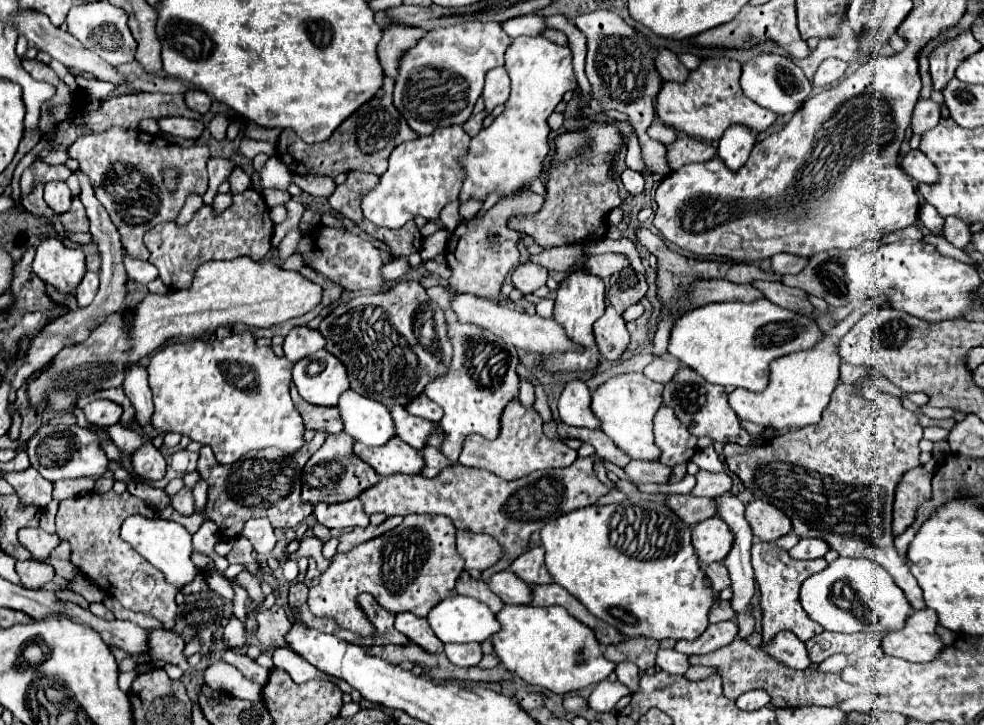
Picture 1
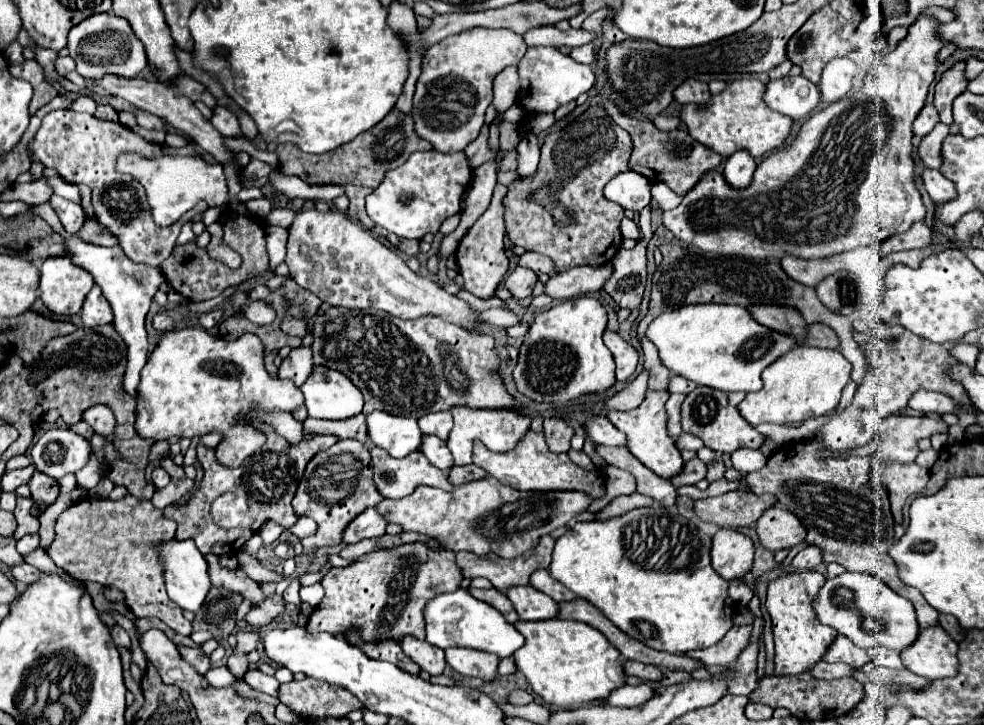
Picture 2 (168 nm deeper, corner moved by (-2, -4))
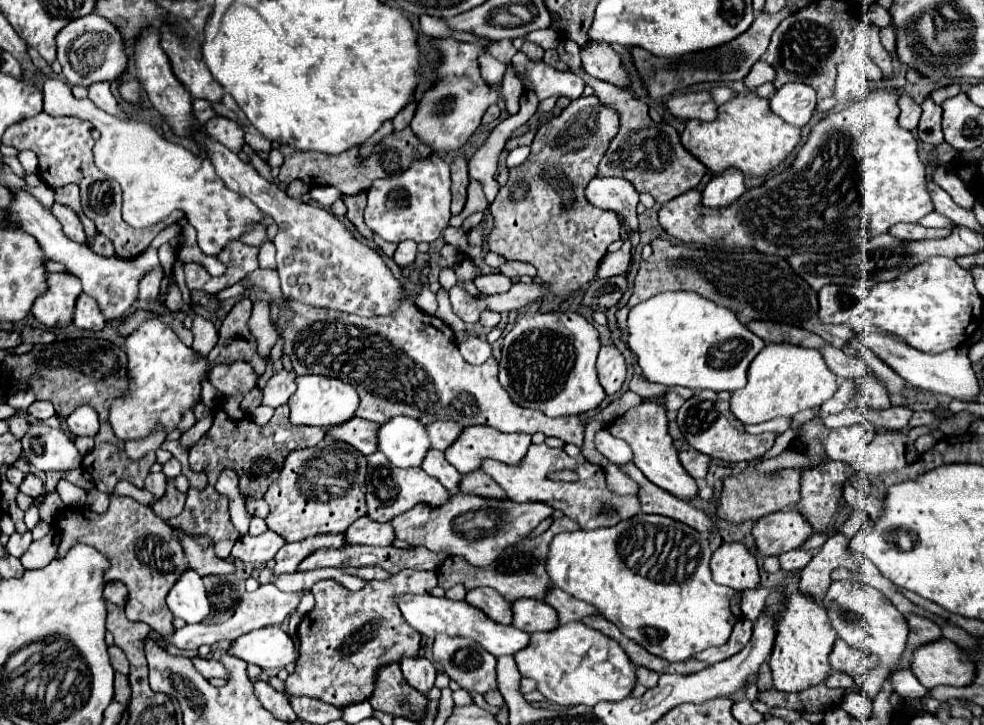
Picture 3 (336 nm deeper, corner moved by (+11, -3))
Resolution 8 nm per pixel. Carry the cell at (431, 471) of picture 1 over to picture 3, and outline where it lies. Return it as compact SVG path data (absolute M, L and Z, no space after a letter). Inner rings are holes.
M475 470L473 474L463 476L461 492L471 494L471 496L479 496L479 498L491 498L491 500L507 498L507 494L499 488L499 484L495 484L495 480L485 476L481 470Z

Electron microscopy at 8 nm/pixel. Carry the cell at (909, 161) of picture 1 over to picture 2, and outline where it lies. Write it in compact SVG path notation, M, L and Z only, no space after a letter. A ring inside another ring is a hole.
M924 169L922 171L922 181L924 181L924 187L926 191L930 193L930 197L936 201L936 203L944 203L944 201L950 201L956 191L954 191L954 183L950 183L938 169Z

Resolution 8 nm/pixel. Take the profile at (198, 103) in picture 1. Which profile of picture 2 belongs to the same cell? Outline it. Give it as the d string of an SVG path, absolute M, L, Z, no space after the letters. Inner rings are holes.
M214 107L214 115L212 115L210 123L212 123L224 137L238 137L238 135L242 133L236 115L230 113L230 111L224 109L224 107Z

